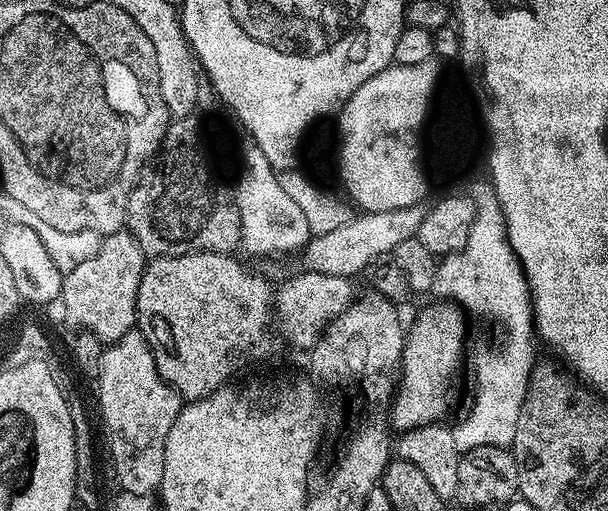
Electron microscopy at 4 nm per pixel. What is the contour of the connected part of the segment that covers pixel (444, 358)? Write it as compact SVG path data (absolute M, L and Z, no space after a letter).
M435 302L420 312L420 317L407 329L406 343L402 363L398 368L398 387L391 397L392 424L397 433L409 432L412 428L421 428L427 424L443 421L448 412L448 391L452 388L452 379L460 368L460 355L464 352L465 315L457 305L451 302Z

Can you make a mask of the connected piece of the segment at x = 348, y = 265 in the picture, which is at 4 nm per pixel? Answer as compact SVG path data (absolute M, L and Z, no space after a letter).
M427 203L395 208L386 212L363 212L356 214L353 220L344 220L328 233L313 235L302 249L302 257L309 269L327 276L347 276L356 278L381 258L387 257L401 242L413 239L417 235L420 223L429 210Z

